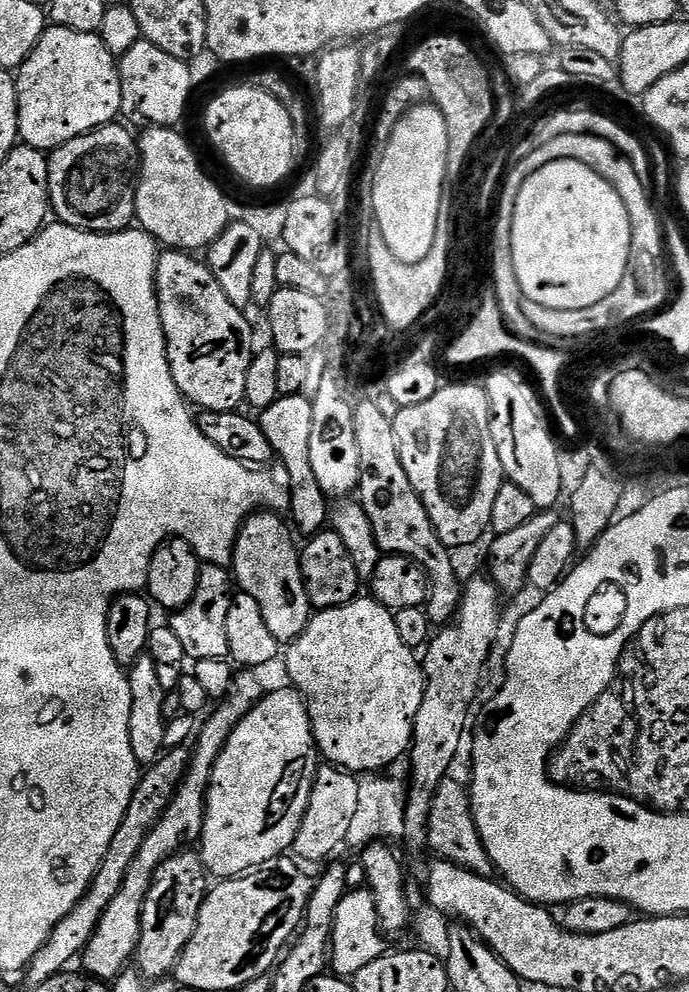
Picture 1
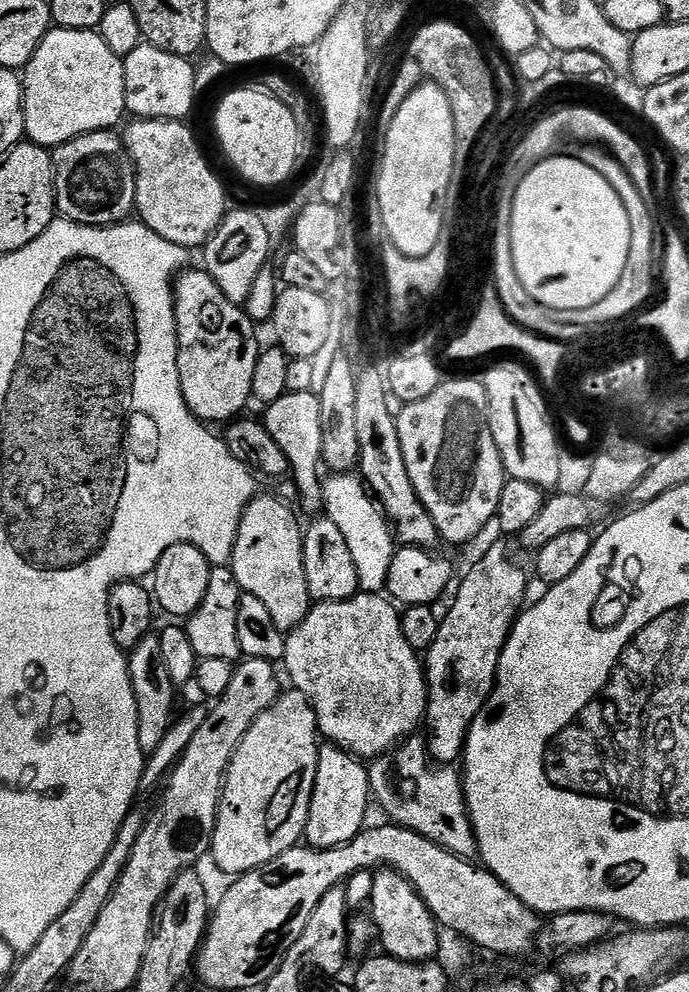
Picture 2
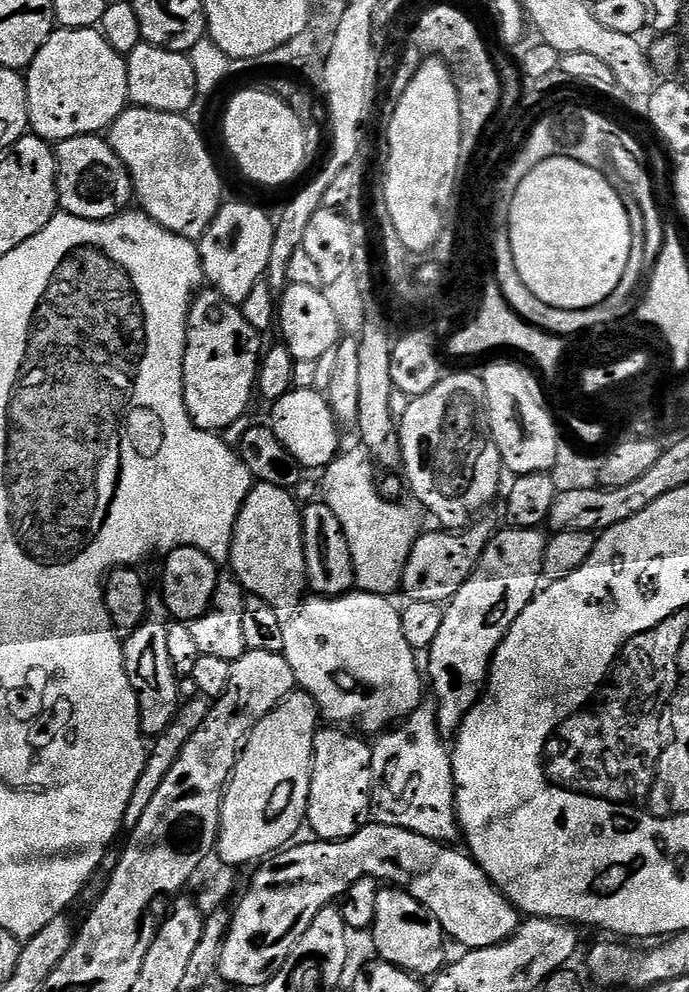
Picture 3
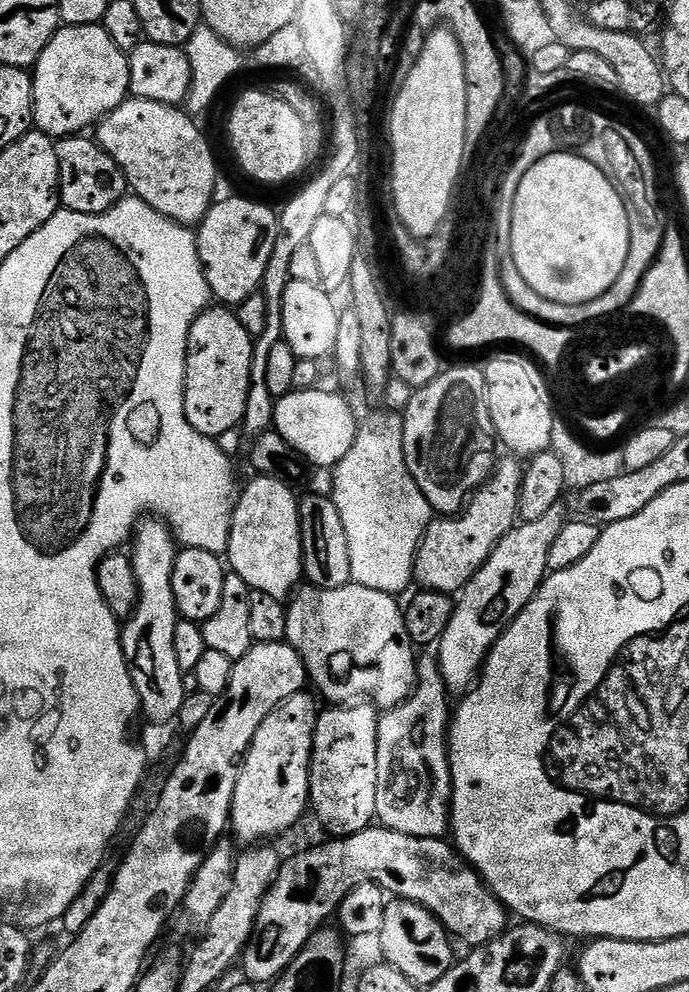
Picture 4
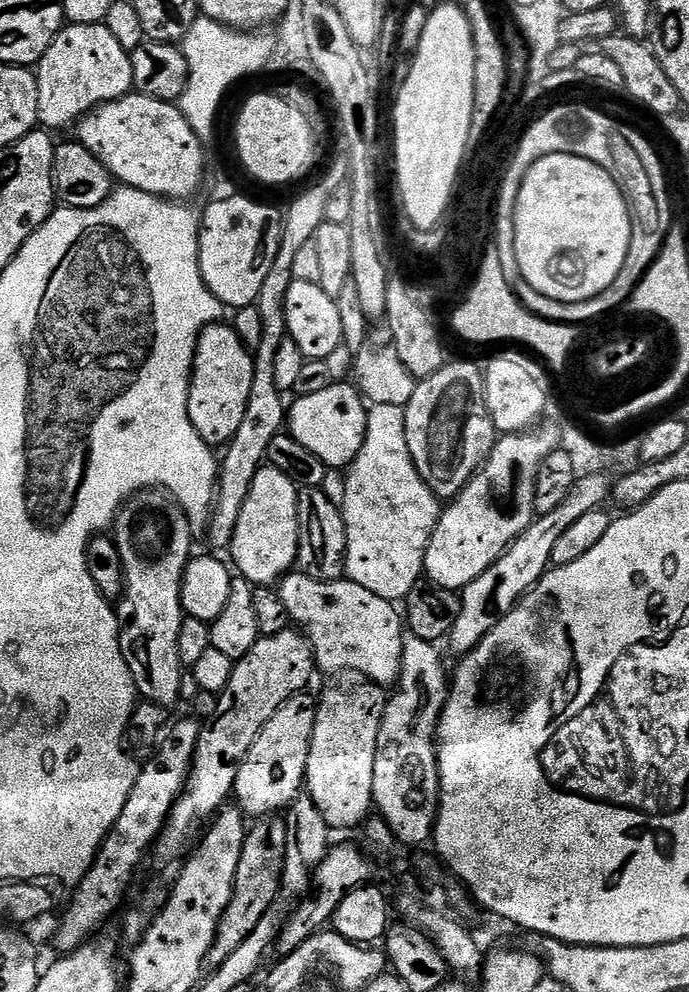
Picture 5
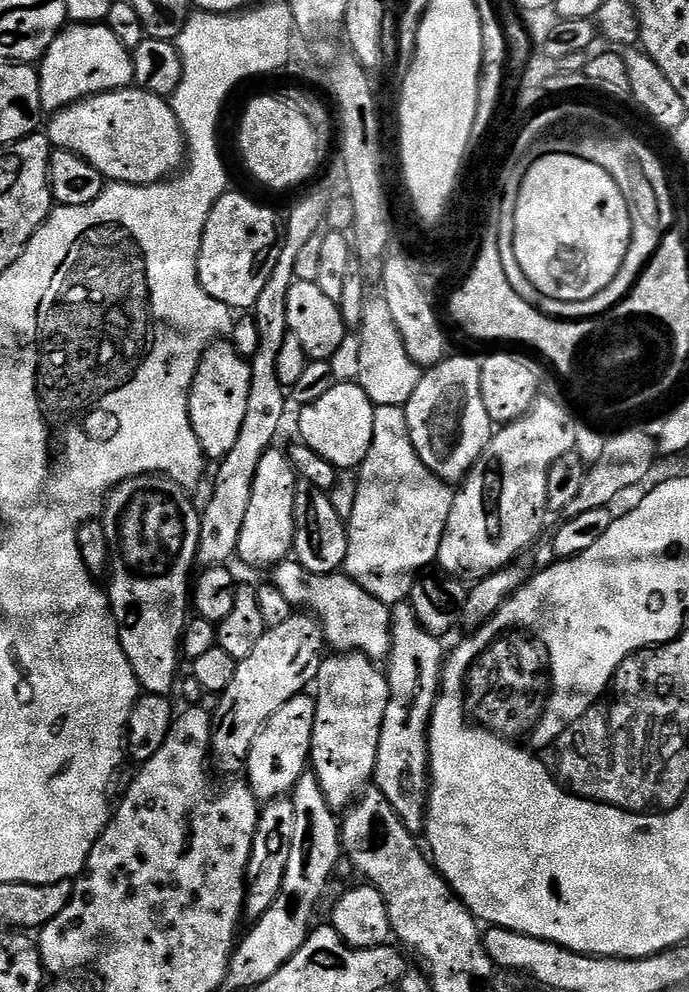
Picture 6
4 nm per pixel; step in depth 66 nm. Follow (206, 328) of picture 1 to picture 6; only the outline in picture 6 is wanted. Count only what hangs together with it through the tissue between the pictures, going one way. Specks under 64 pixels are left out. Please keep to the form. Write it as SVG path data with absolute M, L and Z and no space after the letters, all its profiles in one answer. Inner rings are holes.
M217 342L204 351L188 395L188 413L200 448L209 461L219 462L234 446L246 418L252 366L234 350L231 342Z

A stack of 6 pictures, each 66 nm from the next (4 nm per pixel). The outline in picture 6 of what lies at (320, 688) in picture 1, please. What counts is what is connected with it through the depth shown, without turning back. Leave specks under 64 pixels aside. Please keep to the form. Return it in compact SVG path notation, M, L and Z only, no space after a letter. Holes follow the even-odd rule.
M289 558L275 565L270 575L271 583L282 590L286 602L290 602L293 609L303 610L316 617L329 649L337 653L361 652L377 662L387 657L388 651L392 649L389 605L367 593L343 571L319 576L303 568L295 558Z

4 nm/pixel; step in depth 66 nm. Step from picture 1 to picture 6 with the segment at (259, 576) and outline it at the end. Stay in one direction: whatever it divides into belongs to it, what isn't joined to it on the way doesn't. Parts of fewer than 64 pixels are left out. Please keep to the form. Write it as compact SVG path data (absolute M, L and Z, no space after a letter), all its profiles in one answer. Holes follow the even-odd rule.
M268 451L262 458L262 462L258 462L258 474L254 474L254 490L250 490L250 507L246 509L246 518L242 521L242 534L238 534L236 547L238 560L249 564L252 568L265 568L265 570L271 569L282 560L289 559L294 542L294 498L298 477L287 455L283 451L276 451Z

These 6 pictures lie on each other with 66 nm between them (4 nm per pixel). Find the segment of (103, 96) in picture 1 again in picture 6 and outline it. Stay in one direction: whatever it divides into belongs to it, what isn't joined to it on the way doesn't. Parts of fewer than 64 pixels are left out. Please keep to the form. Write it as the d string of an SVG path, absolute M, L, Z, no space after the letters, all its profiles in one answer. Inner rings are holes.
M107 23L77 24L65 27L39 61L40 107L45 113L55 114L63 108L87 100L103 92L119 92L133 83L132 52L114 34Z

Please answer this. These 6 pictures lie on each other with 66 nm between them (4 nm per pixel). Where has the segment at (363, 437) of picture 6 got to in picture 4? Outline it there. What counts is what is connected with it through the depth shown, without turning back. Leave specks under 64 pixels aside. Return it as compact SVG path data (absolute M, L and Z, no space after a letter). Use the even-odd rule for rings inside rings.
M323 387L301 388L293 390L279 397L274 410L274 431L282 434L282 438L286 438L286 442L290 442L290 446L298 455L304 457L309 465L325 470L331 470L336 467L338 462L342 462L342 458L346 458L346 454L350 454L350 446L354 446L354 438L358 427L358 416L352 413L352 408L339 396L336 392L323 392Z

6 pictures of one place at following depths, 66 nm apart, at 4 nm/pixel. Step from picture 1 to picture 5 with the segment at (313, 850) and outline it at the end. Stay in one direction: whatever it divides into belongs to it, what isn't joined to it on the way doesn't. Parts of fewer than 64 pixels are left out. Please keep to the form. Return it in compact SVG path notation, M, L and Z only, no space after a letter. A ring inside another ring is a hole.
M360 682L357 688L347 692L344 688L332 688L323 697L319 697L316 706L316 721L310 738L308 761L304 771L307 795L312 797L314 806L322 814L329 829L359 829L369 819L373 811L372 795L374 794L374 758L378 754L378 730L380 720L384 717L386 692L379 684Z

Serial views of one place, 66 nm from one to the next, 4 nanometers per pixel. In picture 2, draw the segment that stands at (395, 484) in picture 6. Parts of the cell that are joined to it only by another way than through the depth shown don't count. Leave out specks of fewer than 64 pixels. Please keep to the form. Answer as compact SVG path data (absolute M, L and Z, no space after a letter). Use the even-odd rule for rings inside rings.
M348 470L332 474L323 481L322 487L323 511L327 519L332 520L338 530L342 530L342 538L346 538L346 546L350 546L350 558L354 558L361 591L366 594L381 593L387 585L391 562L398 547L393 525L359 475Z

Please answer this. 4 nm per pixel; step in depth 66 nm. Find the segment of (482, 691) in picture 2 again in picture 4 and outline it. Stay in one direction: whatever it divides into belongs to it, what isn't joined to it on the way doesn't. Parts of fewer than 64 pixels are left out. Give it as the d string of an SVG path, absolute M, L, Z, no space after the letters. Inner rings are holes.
M566 504L554 505L543 518L534 522L517 523L500 539L498 546L494 546L488 561L470 578L468 585L460 589L450 626L446 626L434 653L444 684L453 697L463 697L475 685L488 652L514 618L522 614L549 575L550 546L570 519Z

